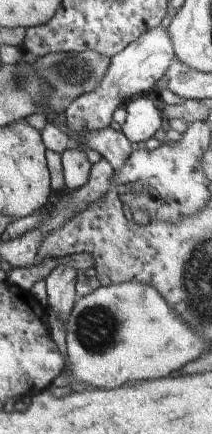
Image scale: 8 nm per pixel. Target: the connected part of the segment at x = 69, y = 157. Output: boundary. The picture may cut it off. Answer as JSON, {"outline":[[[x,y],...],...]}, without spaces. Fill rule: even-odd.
{"outline":[[[72,144],[61,156],[65,185],[74,191],[82,188],[90,180],[90,169],[93,167],[85,150]]]}

